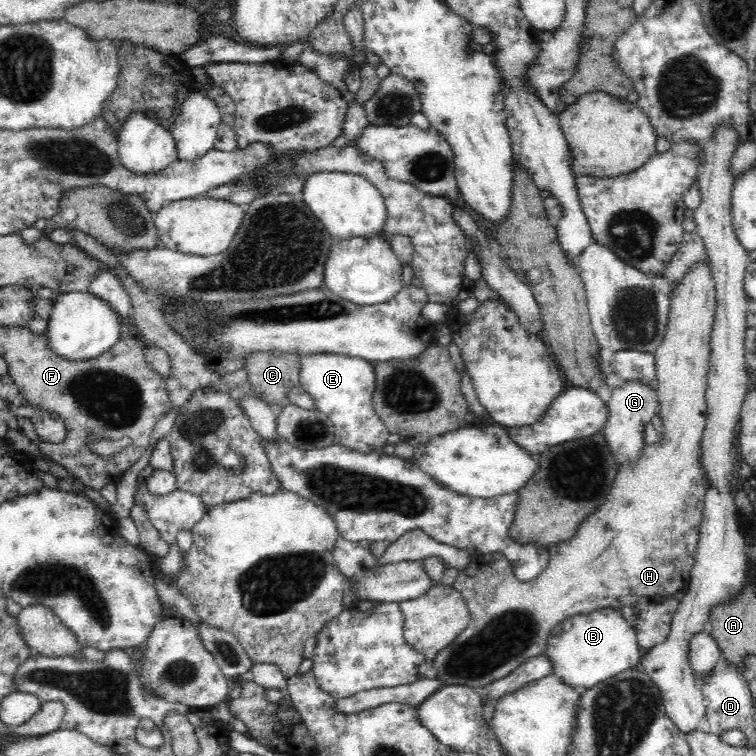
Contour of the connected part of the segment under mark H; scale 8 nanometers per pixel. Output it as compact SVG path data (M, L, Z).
M698 264L692 268L682 282L676 286L676 290L670 294L671 312L668 317L667 329L662 344L653 352L655 356L656 368L656 389L657 399L659 402L659 417L661 418L662 434L659 441L656 443L645 442L641 447L641 451L633 461L625 463L624 466L619 466L619 471L615 476L615 481L612 483L607 500L599 506L599 509L586 518L578 528L578 533L574 537L564 542L559 542L548 547L549 560L548 566L542 570L539 576L530 579L529 582L515 579L515 572L512 564L504 556L499 553L492 553L492 556L484 556L484 554L472 554L470 556L470 566L462 570L458 574L458 578L454 582L455 590L458 590L468 604L469 623L468 627L457 637L450 646L442 650L436 658L433 665L436 669L436 677L443 684L459 684L460 686L470 686L477 688L486 686L486 684L494 682L504 676L508 676L513 670L516 670L520 664L524 664L526 660L543 654L547 648L547 642L550 639L551 633L560 622L570 618L573 615L590 612L594 609L602 607L620 608L622 606L640 605L644 598L659 597L666 598L667 596L680 596L680 593L689 588L689 575L691 568L696 558L696 546L699 542L700 524L703 519L703 506L705 505L704 497L707 490L710 488L710 482L707 481L703 463L700 460L701 455L701 440L704 429L707 424L707 374L711 368L711 338L712 330L714 330L715 310L718 306L715 295L715 282L712 278L712 271L706 264Z

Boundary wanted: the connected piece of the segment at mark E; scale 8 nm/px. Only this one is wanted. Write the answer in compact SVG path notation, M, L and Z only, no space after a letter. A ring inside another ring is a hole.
M306 354L300 360L299 384L312 397L316 410L332 421L335 443L356 453L380 451L391 434L373 403L377 388L376 368L363 358L342 354Z

